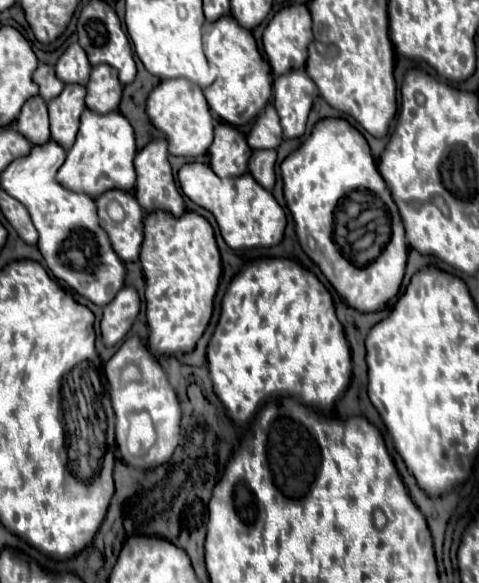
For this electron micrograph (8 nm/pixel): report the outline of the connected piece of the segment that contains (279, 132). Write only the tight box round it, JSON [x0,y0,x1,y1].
[247,104,283,148]

